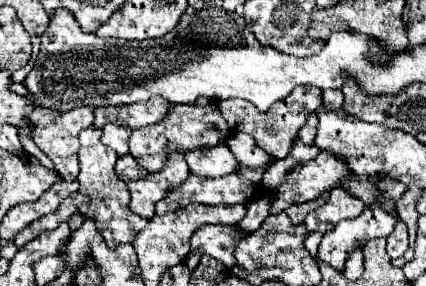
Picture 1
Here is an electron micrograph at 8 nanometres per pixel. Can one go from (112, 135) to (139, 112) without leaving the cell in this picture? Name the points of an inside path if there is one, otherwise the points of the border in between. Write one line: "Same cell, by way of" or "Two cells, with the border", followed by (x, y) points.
Two cells, with the border (102, 129), (103, 126), (106, 126), (110, 123), (118, 124), (119, 126), (128, 126), (128, 129), (132, 129)

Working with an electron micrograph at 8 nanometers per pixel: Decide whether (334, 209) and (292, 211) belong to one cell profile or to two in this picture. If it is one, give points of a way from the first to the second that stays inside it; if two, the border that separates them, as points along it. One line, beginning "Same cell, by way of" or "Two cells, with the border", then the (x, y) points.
Two cells, with the border (304, 223), (307, 214), (310, 214), (311, 212), (313, 212), (313, 210), (316, 210), (317, 208), (319, 208), (319, 206), (327, 204), (327, 192)

